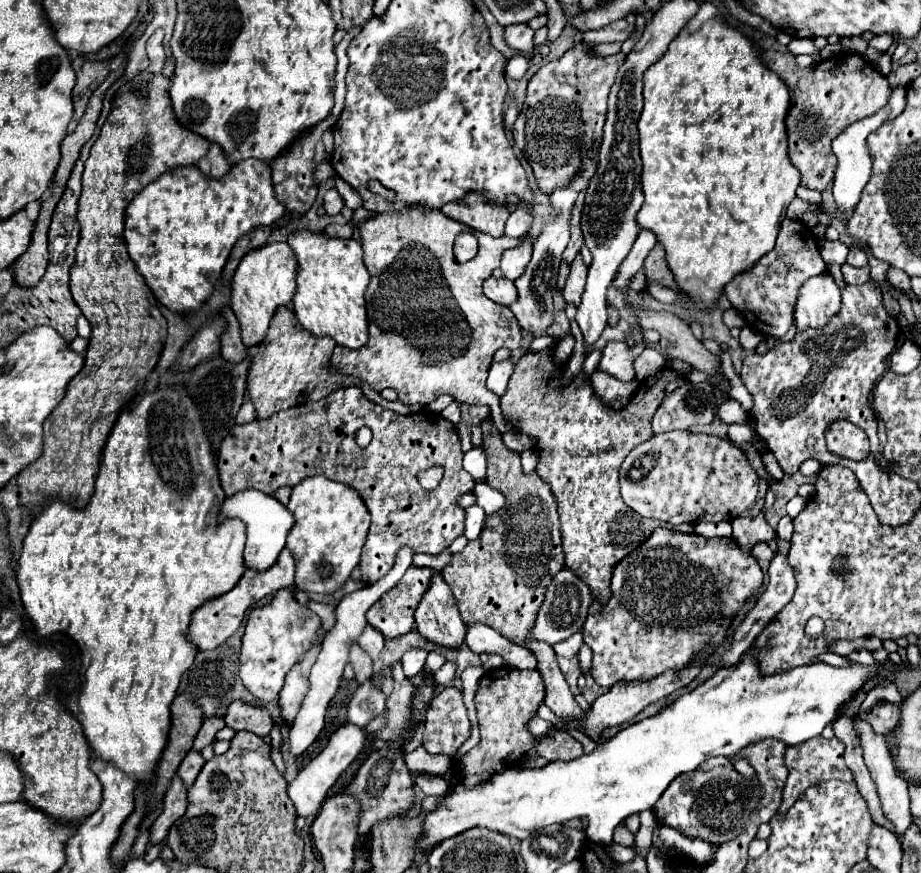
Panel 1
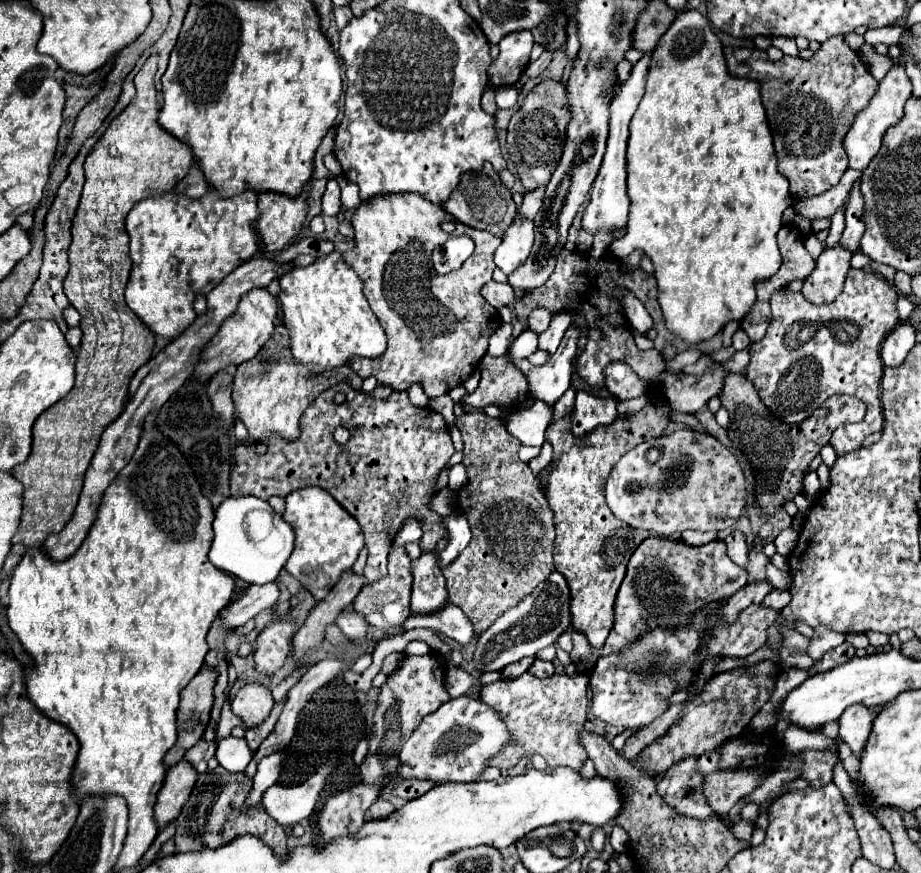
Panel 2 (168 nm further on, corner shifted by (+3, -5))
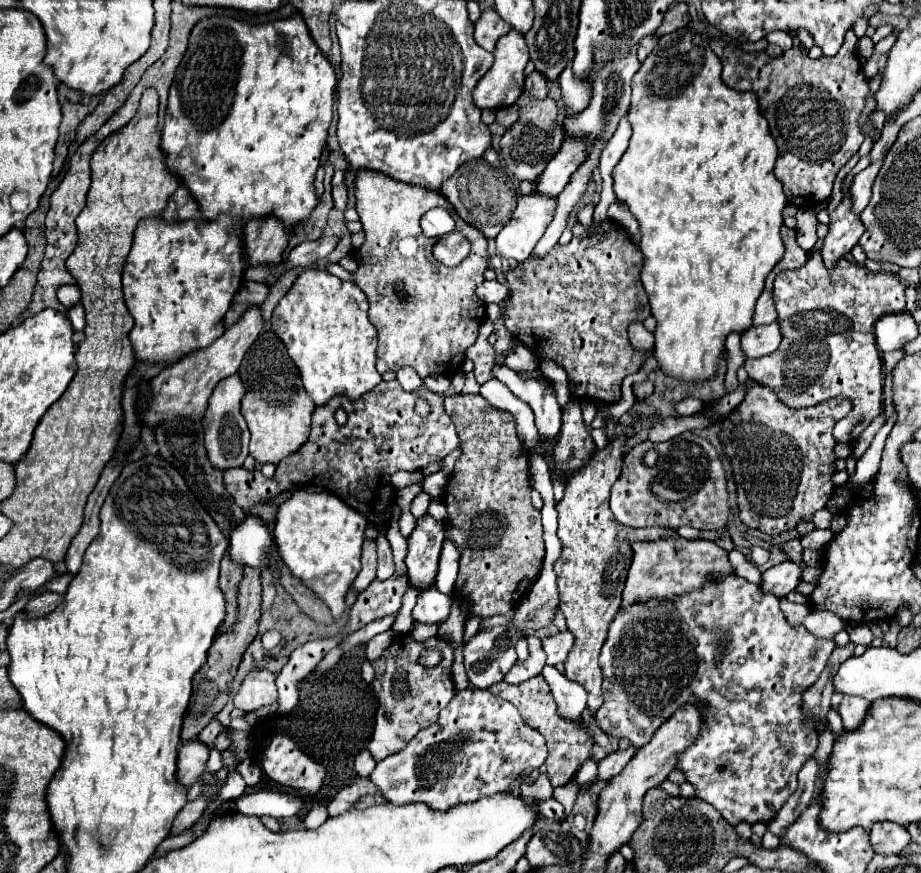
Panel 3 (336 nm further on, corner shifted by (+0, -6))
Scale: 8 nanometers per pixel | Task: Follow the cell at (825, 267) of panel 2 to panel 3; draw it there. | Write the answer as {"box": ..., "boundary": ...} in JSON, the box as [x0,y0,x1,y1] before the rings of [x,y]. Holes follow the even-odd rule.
{"box":[822,185,864,267],"boundary":[[[848,185],[848,193],[840,201],[840,205],[830,213],[830,233],[826,235],[822,245],[822,257],[826,265],[832,267],[840,257],[848,255],[862,233],[864,225],[860,221],[860,215],[852,211],[852,195]]]}

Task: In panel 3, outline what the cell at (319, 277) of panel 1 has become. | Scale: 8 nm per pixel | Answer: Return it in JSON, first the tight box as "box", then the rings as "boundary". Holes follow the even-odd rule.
{"box":[270,269,382,405],"boundary":[[[308,269],[304,271],[290,291],[280,299],[276,305],[272,319],[270,319],[270,329],[282,339],[286,345],[288,355],[292,357],[294,365],[300,371],[302,383],[314,405],[326,405],[332,397],[344,395],[346,399],[358,399],[362,397],[368,389],[372,389],[376,383],[382,381],[380,373],[376,371],[376,329],[368,321],[368,299],[364,293],[354,285],[346,283],[328,271],[320,269]]]}

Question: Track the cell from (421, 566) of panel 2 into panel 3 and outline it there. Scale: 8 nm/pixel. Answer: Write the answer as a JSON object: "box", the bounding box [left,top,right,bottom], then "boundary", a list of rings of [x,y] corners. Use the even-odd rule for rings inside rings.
{"box":[406,513,444,589],"boundary":[[[428,513],[416,519],[416,527],[408,537],[406,567],[410,583],[416,585],[418,589],[434,585],[442,543],[444,543],[444,525],[440,521],[436,521]]]}

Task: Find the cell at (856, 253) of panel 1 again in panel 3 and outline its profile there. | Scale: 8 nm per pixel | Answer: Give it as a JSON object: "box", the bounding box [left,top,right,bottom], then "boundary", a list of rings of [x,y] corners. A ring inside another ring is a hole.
{"box":[852,157,884,215],"boundary":[[[880,157],[878,161],[872,161],[872,163],[870,163],[864,171],[860,171],[860,173],[854,177],[854,181],[852,181],[852,197],[854,197],[854,203],[852,203],[854,207],[852,207],[852,209],[856,209],[858,215],[860,215],[860,213],[864,211],[864,207],[868,205],[870,189],[872,189],[872,183],[874,183],[874,179],[876,179],[876,175],[878,175],[882,163],[884,163],[884,157]]]}

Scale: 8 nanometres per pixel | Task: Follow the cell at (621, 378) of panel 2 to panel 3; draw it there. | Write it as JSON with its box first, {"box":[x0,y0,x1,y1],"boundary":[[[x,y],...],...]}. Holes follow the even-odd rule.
{"box":[632,381,654,399],"boundary":[[[640,381],[640,383],[634,383],[632,385],[632,391],[638,399],[648,399],[652,393],[654,393],[654,383],[652,381]]]}

